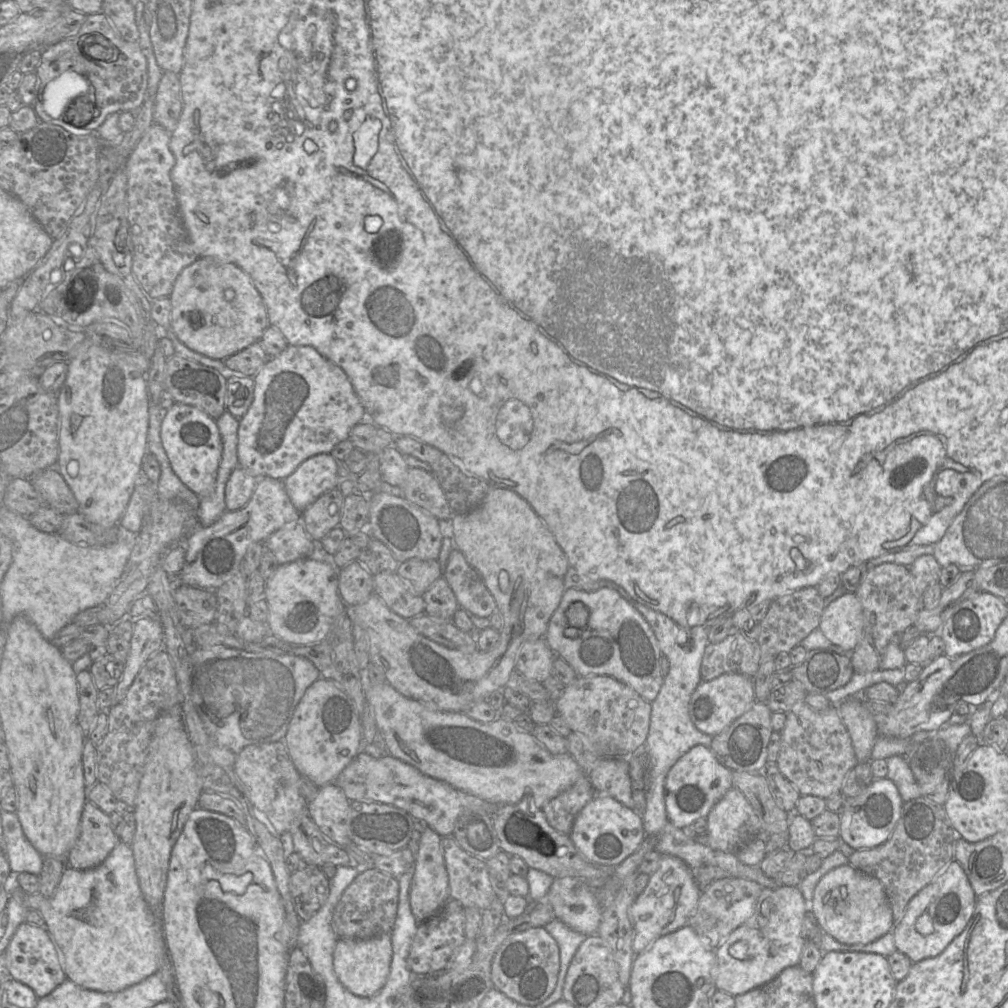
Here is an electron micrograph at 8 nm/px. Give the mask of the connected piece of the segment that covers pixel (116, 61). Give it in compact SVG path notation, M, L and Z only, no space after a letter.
M102 10L86 15L77 32L42 49L41 60L36 68L38 97L41 97L51 80L68 70L86 77L94 87L94 92L73 98L59 117L75 127L96 131L110 114L136 112L147 95L147 61L139 42L122 39Z

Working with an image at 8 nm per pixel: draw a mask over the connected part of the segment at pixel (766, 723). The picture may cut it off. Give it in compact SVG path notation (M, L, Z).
M764 702L753 704L719 734L712 737L710 749L716 758L732 771L756 773L767 766L767 746L773 732L771 726L772 712Z

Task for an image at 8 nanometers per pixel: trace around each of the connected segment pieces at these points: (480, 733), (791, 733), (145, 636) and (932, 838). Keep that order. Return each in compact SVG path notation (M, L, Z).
M387 682L372 684L364 695L374 709L377 728L385 739L388 754L416 767L426 776L492 804L516 804L524 797L531 797L542 809L548 801L570 788L583 773L570 753L550 753L531 733L519 730L513 721L497 718L490 723L481 723L463 712L443 711L435 705L407 698Z
M804 703L786 713L780 733L780 749L776 765L781 774L796 788L801 796L828 799L841 791L847 773L858 763L851 738L842 723L837 708L818 711Z
M140 619L134 624L130 649L122 678L116 686L114 705L126 696L136 676L147 660L164 647L164 632L160 621Z
M921 796L903 803L900 818L888 840L874 848L855 850L848 861L882 883L896 925L909 901L954 860L956 837L944 806Z

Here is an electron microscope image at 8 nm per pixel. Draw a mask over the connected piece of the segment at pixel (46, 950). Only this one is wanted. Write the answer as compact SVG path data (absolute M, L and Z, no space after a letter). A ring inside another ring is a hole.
M22 923L10 940L5 954L10 977L31 988L38 999L49 995L67 979L59 960L57 948L45 927Z

